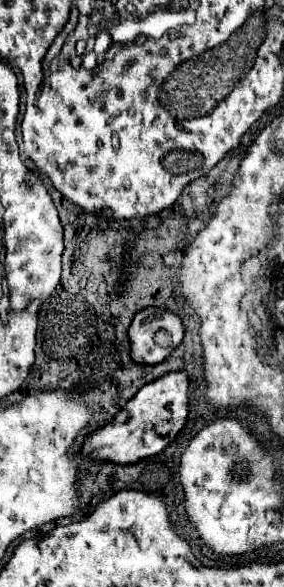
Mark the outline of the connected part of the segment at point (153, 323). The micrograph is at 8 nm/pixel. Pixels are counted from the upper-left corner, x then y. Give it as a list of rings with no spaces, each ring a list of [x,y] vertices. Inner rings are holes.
[[[147,307],[133,317],[129,337],[131,337],[131,353],[135,353],[135,361],[143,361],[147,365],[155,365],[163,361],[181,341],[185,335],[183,321],[169,309],[163,307]],[[167,329],[171,343],[159,345],[155,335]]]

